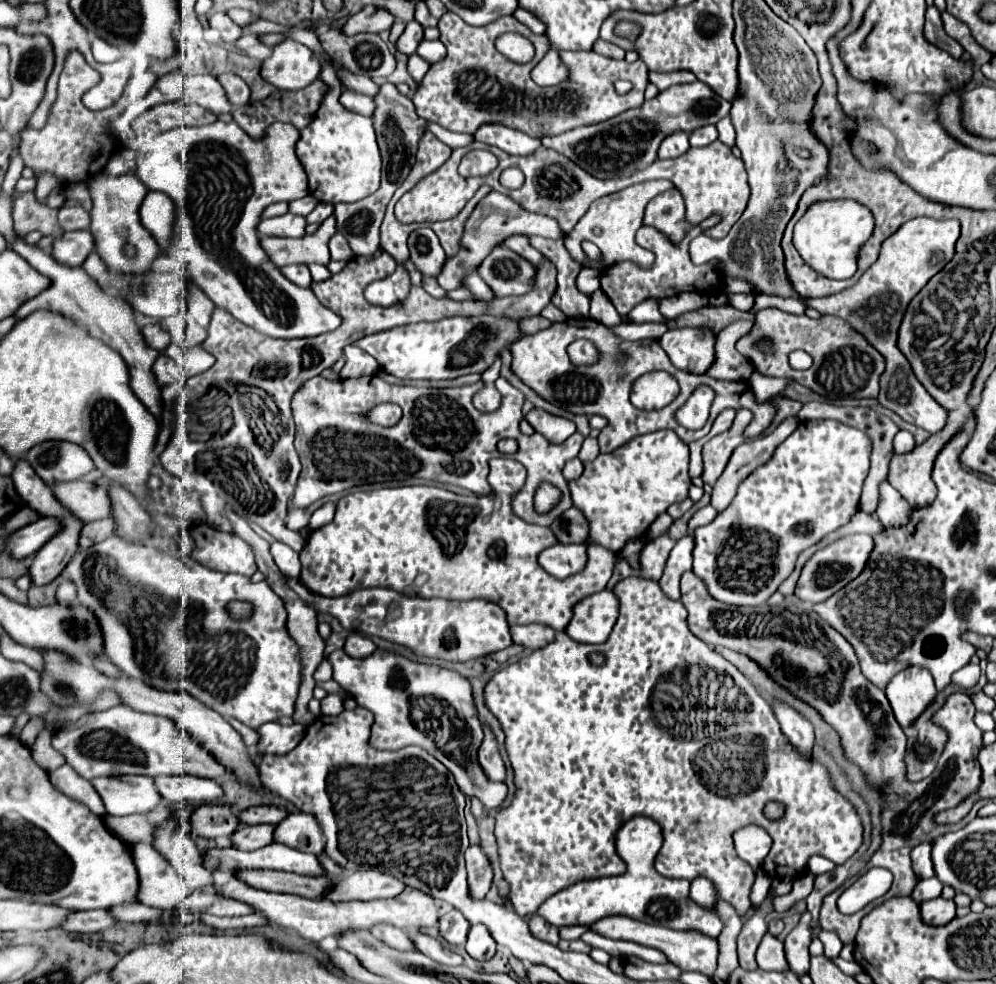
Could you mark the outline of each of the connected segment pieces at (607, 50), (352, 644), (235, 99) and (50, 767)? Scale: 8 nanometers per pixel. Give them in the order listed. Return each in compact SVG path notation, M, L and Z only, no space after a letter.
M598 39L598 41L596 41L594 51L596 51L596 53L600 53L600 55L604 55L604 57L612 57L612 59L624 59L624 51L622 51L618 45L608 43L608 41L602 41L602 39Z
M352 633L348 635L346 639L346 645L344 645L344 651L350 655L350 657L368 657L372 655L376 649L376 645L372 643L372 639L364 637L362 633Z
M222 73L218 77L220 85L224 87L226 91L226 97L228 101L234 105L234 107L242 107L248 103L248 97L250 97L250 87L238 77L238 75L232 75L232 73Z
M44 729L44 731L38 735L36 743L32 745L32 757L34 757L34 761L36 761L44 771L48 771L48 773L56 771L58 767L62 767L62 765L66 763L66 759L64 759L62 755L58 755L58 751L50 745L50 737L52 737L52 735Z

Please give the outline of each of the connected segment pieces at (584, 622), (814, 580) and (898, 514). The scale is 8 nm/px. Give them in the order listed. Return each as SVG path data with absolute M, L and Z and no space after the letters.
M604 589L604 591L596 593L596 595L590 595L590 597L586 597L586 599L582 599L582 601L574 607L574 617L572 617L570 625L566 627L566 633L568 633L572 639L582 641L582 643L604 643L604 641L608 639L614 623L616 623L618 605L620 605L618 597L616 597L612 591L608 591L608 589Z
M848 535L838 539L836 543L828 545L826 549L814 553L814 557L804 565L802 575L798 579L796 597L808 603L820 603L832 597L836 591L846 587L860 571L864 571L864 563L868 563L868 555L872 553L872 537L870 535Z
M880 485L880 503L876 515L880 517L884 527L900 527L908 523L908 515L912 513L909 503L890 485Z

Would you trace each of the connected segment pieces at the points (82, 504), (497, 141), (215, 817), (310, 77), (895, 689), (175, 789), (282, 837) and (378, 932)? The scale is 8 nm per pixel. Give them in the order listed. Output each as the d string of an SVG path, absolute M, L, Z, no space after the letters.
M88 481L56 483L54 495L82 521L98 521L112 515L108 489Z
M490 123L480 125L474 133L476 141L482 141L486 145L496 145L498 149L506 151L508 155L532 155L540 147L540 139L530 137L522 131L510 129L502 123Z
M200 805L190 819L190 827L194 835L214 839L232 835L240 827L240 817L232 805Z
M288 39L274 45L272 55L262 61L260 77L276 89L296 91L318 79L320 69L320 57L314 51Z
M908 667L896 673L884 691L902 727L908 727L936 697L934 679L926 667Z
M170 775L154 777L156 789L162 799L172 803L216 803L222 797L222 789L216 781L194 775Z
M302 811L290 813L276 829L276 843L284 843L292 849L318 855L324 851L324 839L320 831L320 823L316 823L316 815L308 815Z
M378 923L376 927L372 927L370 933L372 933L376 939L384 941L386 945L390 945L390 947L394 947L394 949L398 949L398 951L412 951L412 949L414 949L410 937L408 937L402 929L398 929L398 927L390 927L390 925L386 925L386 923Z

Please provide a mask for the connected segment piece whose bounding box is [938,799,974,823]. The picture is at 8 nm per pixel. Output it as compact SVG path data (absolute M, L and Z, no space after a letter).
M966 799L966 801L960 803L958 807L954 807L954 809L950 809L950 811L944 811L942 815L938 815L938 821L940 821L940 823L958 823L958 821L972 809L972 803L974 803L974 799Z

